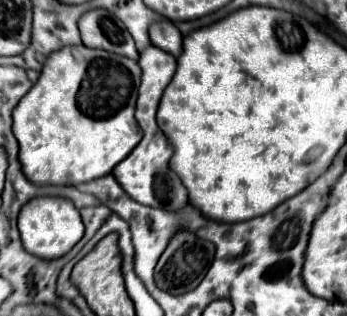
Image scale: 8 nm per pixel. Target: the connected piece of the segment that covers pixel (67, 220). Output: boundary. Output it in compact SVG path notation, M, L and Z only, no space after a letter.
M35 197L27 201L27 205L23 205L19 211L17 223L23 247L41 259L55 259L59 255L65 255L83 237L85 229L73 201L63 197Z

